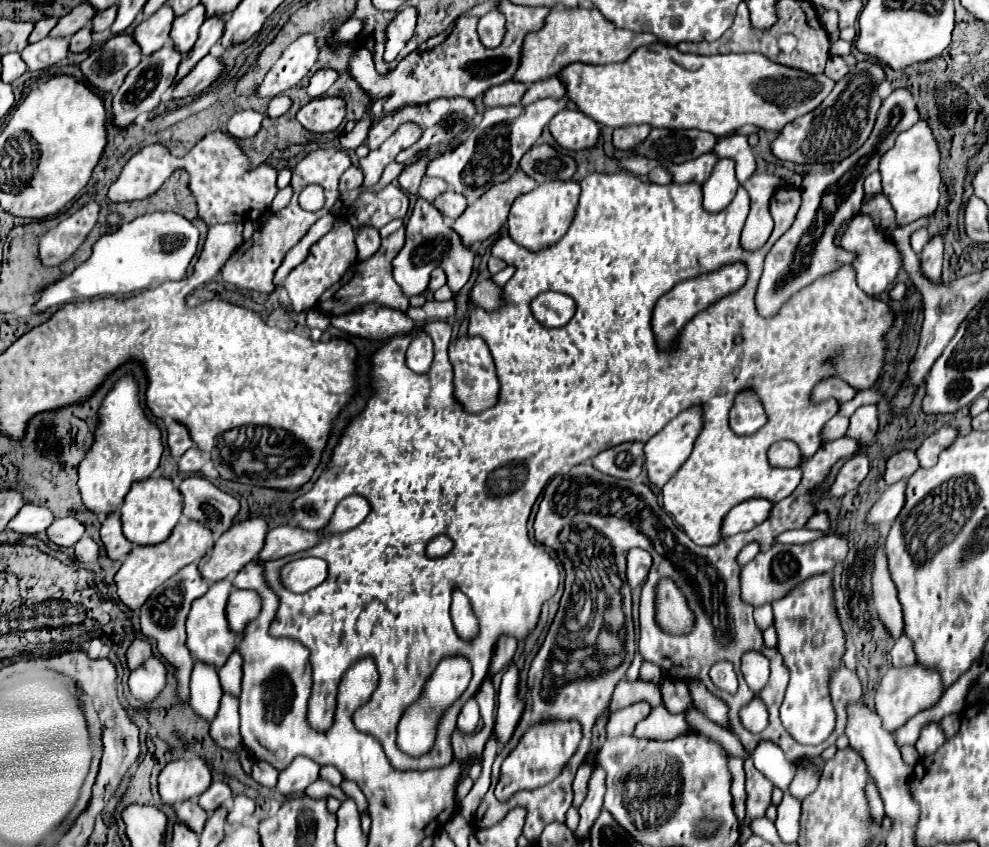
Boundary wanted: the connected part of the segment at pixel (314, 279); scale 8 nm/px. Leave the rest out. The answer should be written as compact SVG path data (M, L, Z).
M338 219L334 223L334 227L322 237L318 239L312 247L310 247L310 253L308 257L290 271L290 275L286 277L284 281L284 287L288 289L288 295L290 295L290 301L292 301L292 309L296 313L304 313L312 307L316 307L320 295L324 291L328 291L334 283L336 283L336 277L342 277L348 267L356 261L356 243L354 243L354 227L344 221L344 219Z

